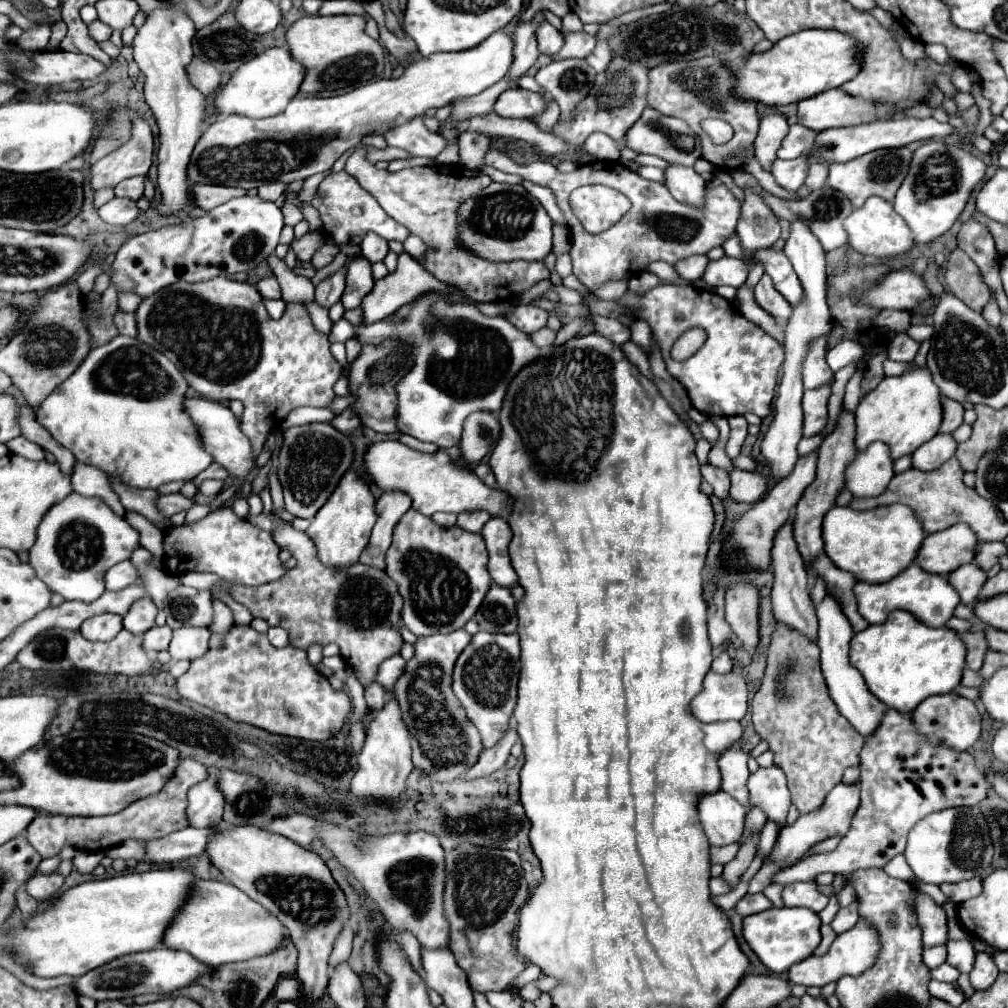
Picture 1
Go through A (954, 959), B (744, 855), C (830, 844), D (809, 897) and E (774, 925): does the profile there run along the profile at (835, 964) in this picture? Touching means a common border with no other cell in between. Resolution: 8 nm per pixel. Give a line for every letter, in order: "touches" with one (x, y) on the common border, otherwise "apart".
A: apart
B: apart
C: apart
D: apart
E: touches (798, 962)

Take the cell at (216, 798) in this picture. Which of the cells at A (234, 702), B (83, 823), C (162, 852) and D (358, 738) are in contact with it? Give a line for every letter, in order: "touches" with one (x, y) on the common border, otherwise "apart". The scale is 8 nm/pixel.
A: apart
B: touches (187, 795)
C: touches (198, 827)
D: apart

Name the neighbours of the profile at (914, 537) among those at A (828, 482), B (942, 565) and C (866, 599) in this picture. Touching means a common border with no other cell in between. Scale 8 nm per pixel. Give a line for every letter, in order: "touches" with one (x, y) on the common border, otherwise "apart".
A: touches (822, 527)
B: touches (920, 548)
C: touches (885, 581)

